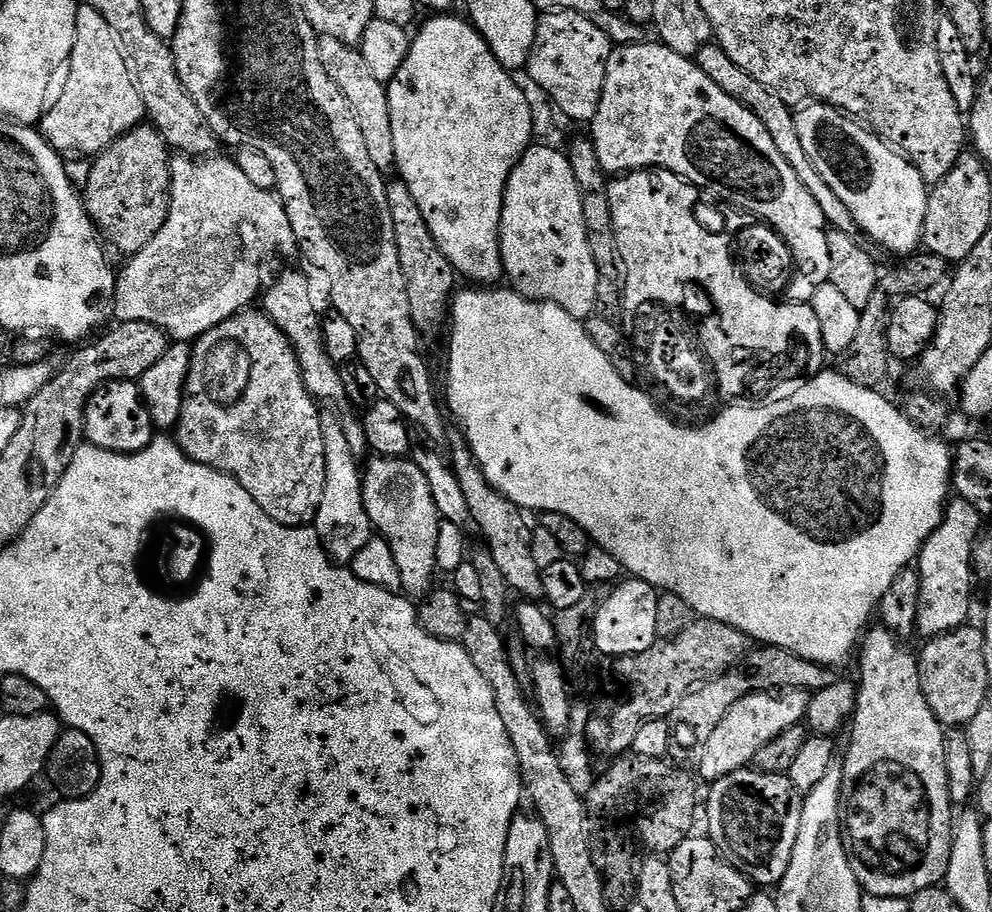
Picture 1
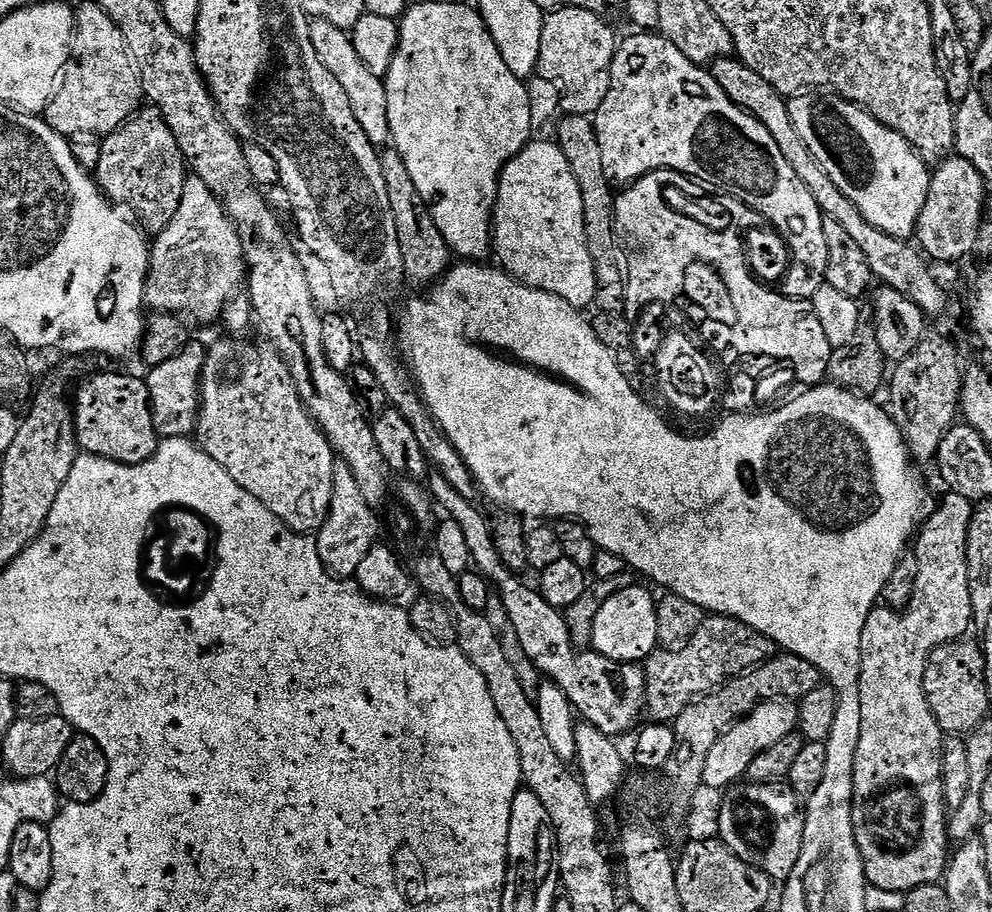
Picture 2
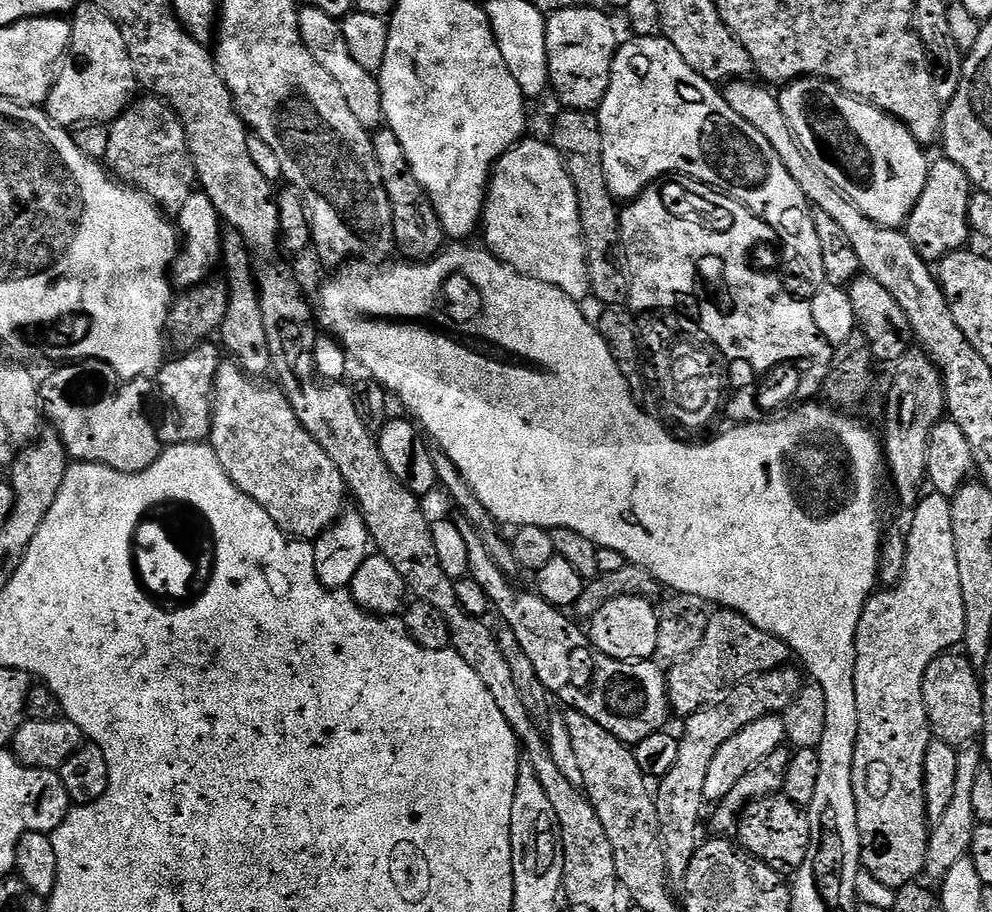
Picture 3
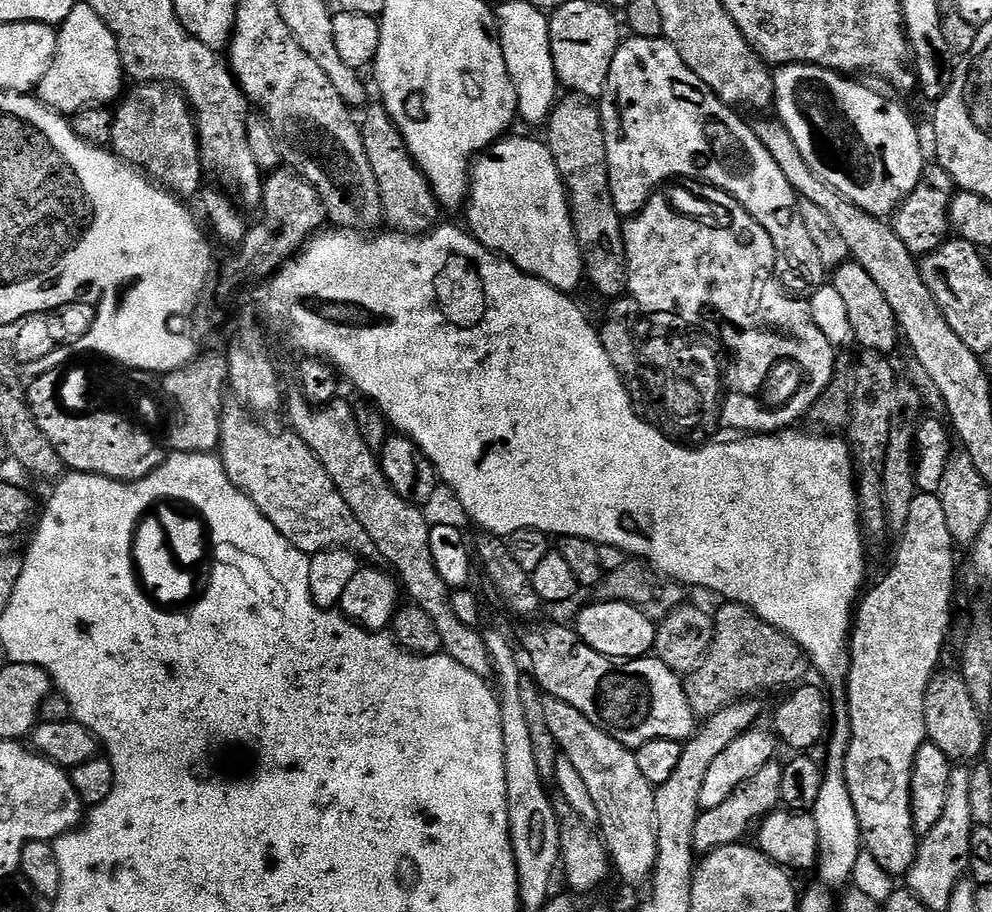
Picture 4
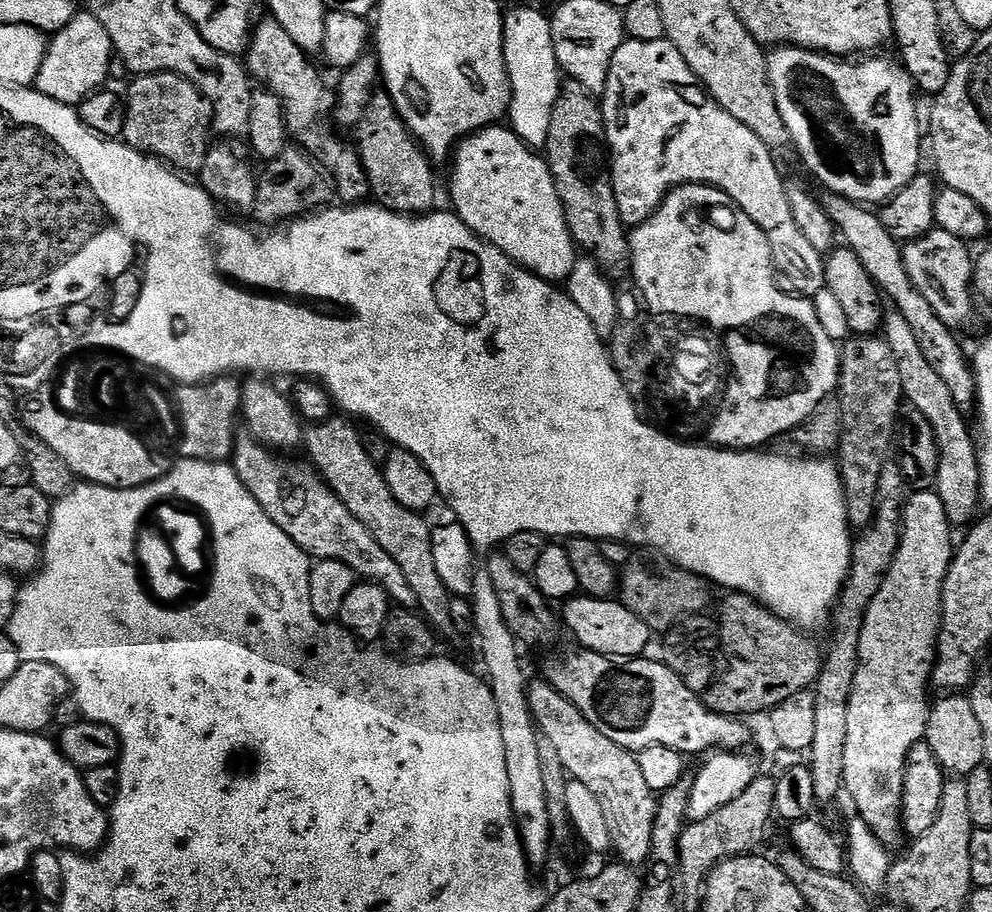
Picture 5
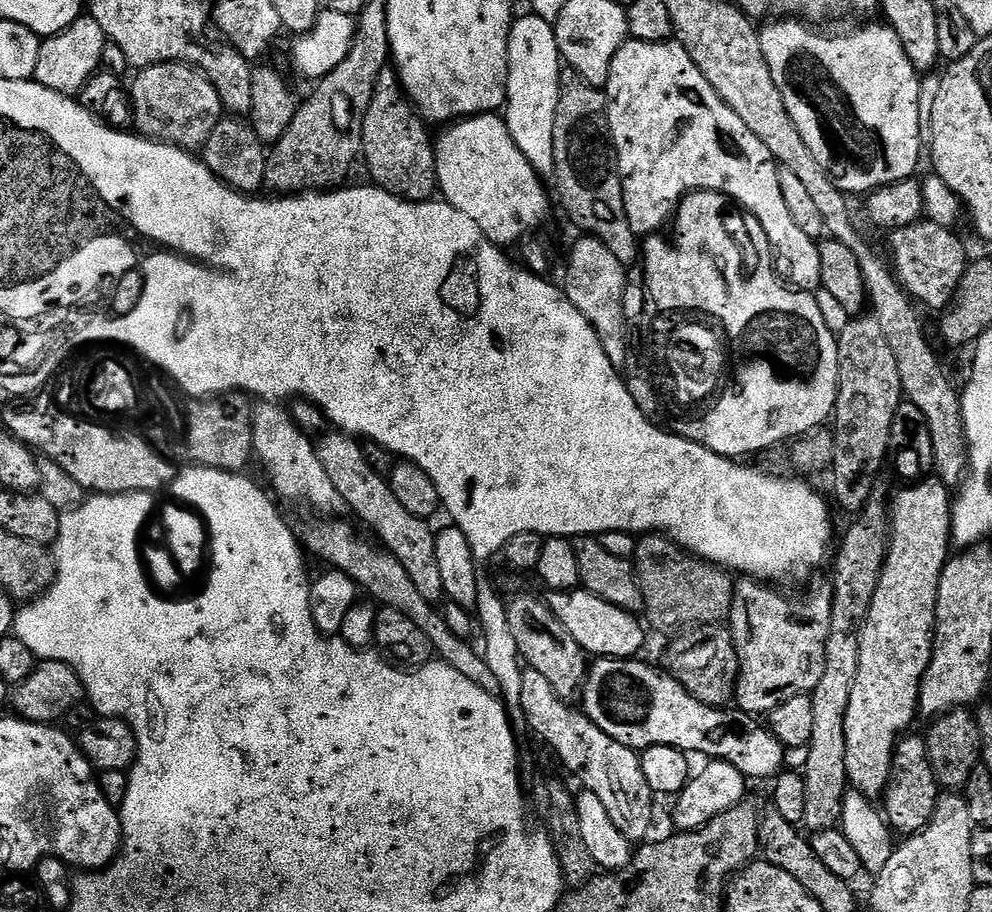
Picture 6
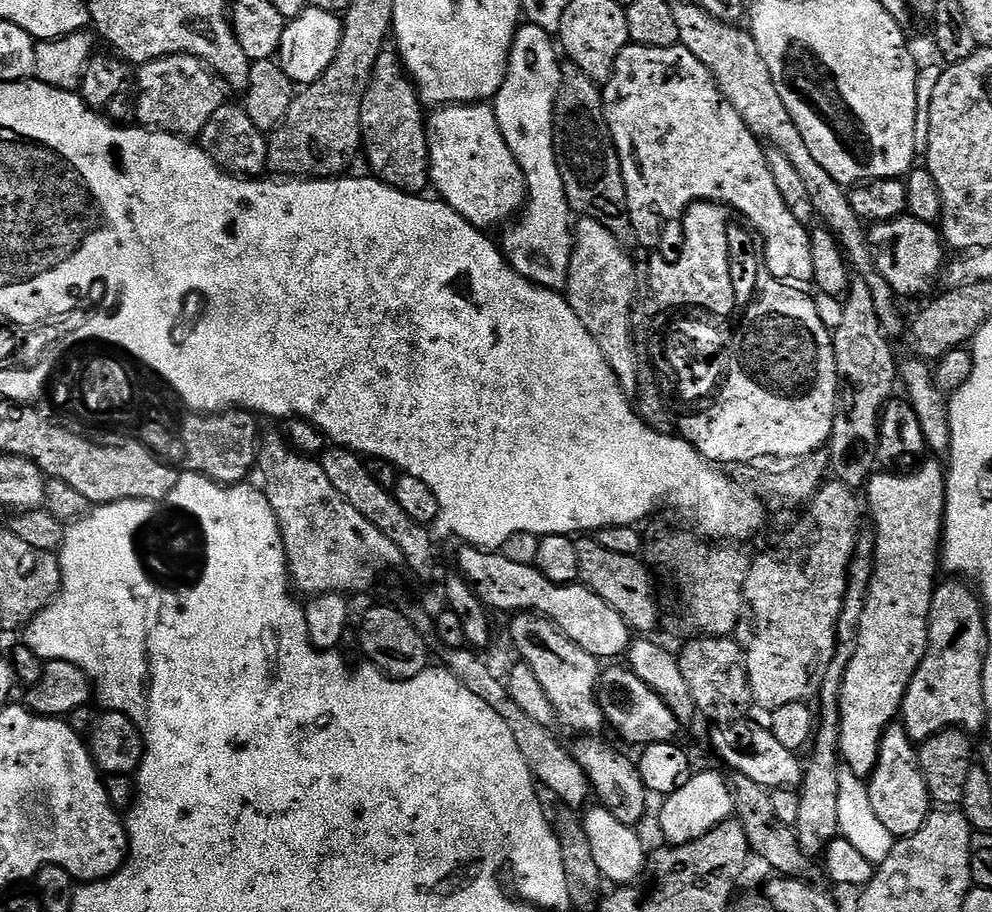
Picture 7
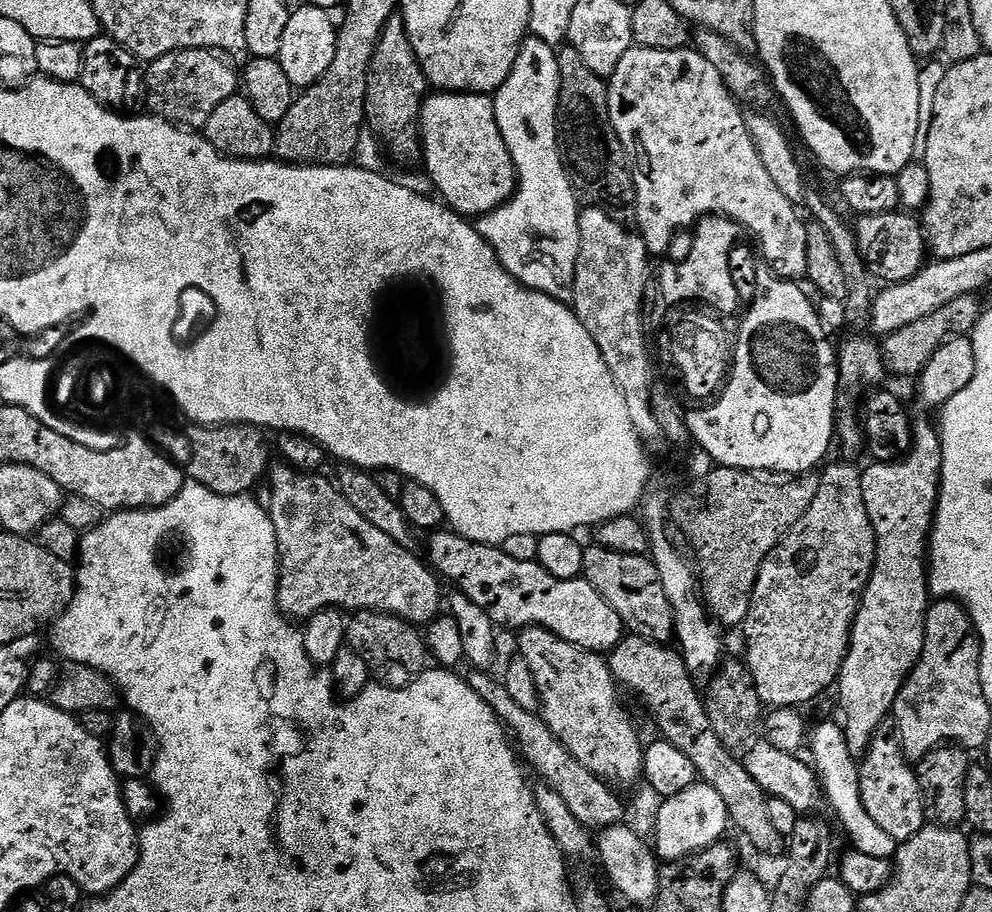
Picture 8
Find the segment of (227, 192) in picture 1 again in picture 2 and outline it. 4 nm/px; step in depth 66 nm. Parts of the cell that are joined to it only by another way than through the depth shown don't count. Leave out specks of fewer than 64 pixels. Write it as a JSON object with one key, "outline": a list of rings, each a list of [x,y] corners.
{"outline":[[[189,175],[182,190],[182,202],[178,202],[178,214],[155,237],[150,248],[148,279],[144,281],[144,303],[153,313],[171,312],[181,318],[193,316],[200,324],[219,321],[229,300],[241,291],[246,280],[244,243],[236,224],[224,212],[218,197],[202,182],[202,178]]]}

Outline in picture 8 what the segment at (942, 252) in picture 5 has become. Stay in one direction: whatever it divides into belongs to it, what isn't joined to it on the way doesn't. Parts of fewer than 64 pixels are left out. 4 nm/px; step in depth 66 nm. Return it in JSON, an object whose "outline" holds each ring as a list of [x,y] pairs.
{"outline":[[[904,210],[883,212],[873,216],[861,216],[855,221],[854,231],[858,250],[864,265],[888,284],[906,282],[924,269],[926,263],[926,241],[919,219]]]}

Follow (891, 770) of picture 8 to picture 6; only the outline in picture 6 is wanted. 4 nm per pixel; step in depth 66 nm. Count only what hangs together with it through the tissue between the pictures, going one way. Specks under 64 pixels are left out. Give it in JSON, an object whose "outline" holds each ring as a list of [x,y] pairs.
{"outline":[[[905,734],[896,742],[892,755],[892,776],[882,797],[882,815],[901,837],[913,836],[930,822],[936,809],[936,802],[942,789],[936,782],[936,775],[930,766],[928,742],[923,735]]]}

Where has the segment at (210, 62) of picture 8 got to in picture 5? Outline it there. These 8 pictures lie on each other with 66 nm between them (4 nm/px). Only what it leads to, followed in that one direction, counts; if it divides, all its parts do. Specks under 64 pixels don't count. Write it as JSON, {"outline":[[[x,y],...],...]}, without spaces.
{"outline":[[[173,72],[136,76],[133,81],[124,106],[123,143],[163,160],[181,174],[199,174],[210,147],[208,135],[211,137],[214,132],[210,102],[196,89],[194,82]]]}

